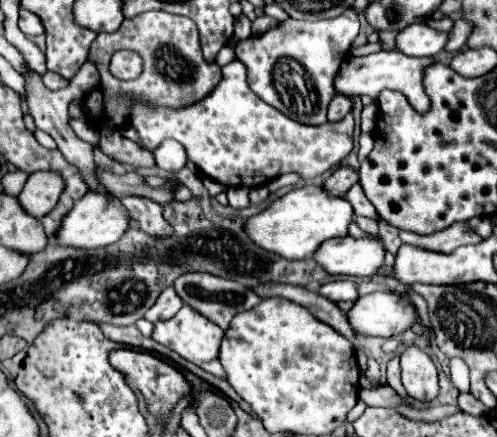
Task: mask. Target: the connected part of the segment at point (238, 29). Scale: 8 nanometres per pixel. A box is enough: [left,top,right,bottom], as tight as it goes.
[233,14,251,40]

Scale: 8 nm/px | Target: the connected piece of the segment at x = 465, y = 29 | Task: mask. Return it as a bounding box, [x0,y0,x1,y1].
[445,20,475,52]

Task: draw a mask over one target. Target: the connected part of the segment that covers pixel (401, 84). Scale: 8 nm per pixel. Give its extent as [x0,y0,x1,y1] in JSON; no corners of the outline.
[333,50,433,112]

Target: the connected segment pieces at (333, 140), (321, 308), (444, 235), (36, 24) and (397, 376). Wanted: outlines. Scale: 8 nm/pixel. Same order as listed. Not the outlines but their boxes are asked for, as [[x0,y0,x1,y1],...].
[[131,60,355,186],[251,284,357,348],[399,222,481,254],[19,10,45,36],[387,354,407,396]]

